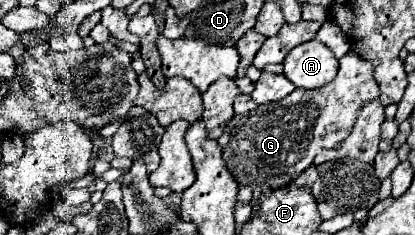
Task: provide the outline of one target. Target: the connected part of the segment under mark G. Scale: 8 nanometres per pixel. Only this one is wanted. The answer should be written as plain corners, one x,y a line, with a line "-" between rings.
350,50
344,54
344,58
340,58
336,78
324,88
296,88
278,102
268,102
248,114
234,116
226,126
226,132
218,138
220,146
224,148
228,170
240,186
284,186
288,180
298,178
320,150
340,144
348,132
352,132
352,124
356,122
360,108
378,96
380,88
374,78
372,62
356,56
356,52

